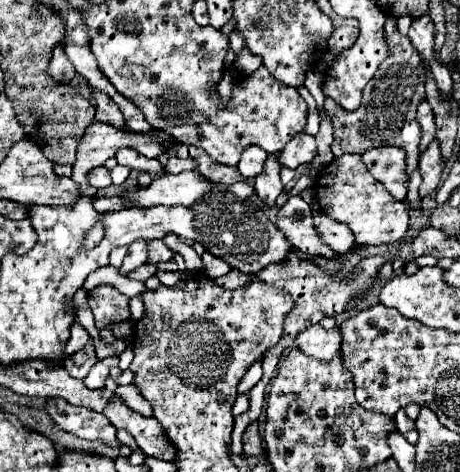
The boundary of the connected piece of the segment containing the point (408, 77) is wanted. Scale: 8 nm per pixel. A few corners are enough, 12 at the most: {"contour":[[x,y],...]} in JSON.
{"contour":[[395,19],[361,107],[325,99],[333,155],[397,145],[417,167],[425,69]]}

